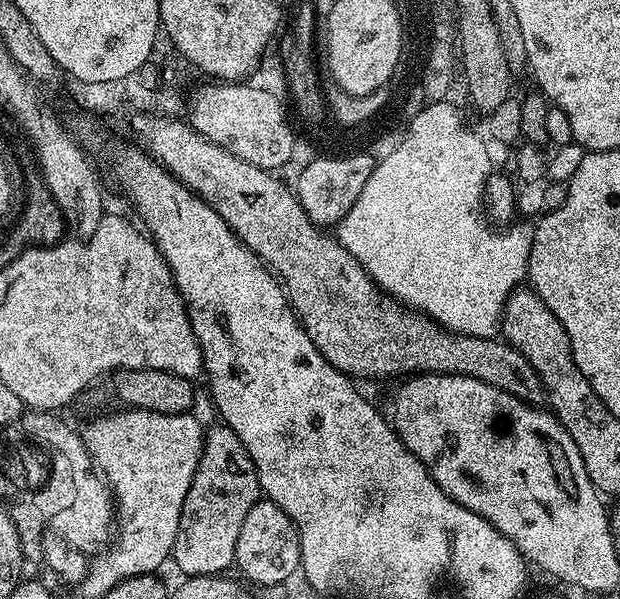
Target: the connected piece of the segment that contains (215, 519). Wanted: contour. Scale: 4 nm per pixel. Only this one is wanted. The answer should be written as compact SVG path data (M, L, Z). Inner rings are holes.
M216 423L213 429L209 428L205 432L204 446L200 452L198 467L192 476L190 491L186 491L186 499L182 503L178 535L172 548L171 560L176 561L185 578L220 575L228 571L228 568L233 568L242 522L246 520L250 507L254 507L254 503L261 500L261 497L258 475L246 447L242 447L242 439L238 439L238 435L234 435L228 425Z

